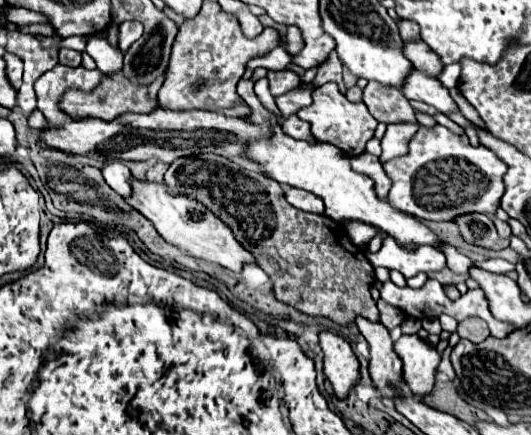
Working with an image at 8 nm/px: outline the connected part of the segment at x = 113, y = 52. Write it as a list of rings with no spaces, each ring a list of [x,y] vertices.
[[[90,37],[88,39],[88,55],[96,61],[96,69],[100,69],[104,75],[116,73],[122,69],[122,51],[118,47],[112,47],[106,39]]]

